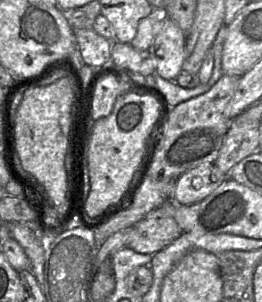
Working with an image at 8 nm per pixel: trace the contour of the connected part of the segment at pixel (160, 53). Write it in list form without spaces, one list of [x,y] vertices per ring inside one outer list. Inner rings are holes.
[[[160,18],[160,29],[148,52],[155,63],[155,74],[168,81],[175,81],[182,70],[186,35],[169,18]]]

